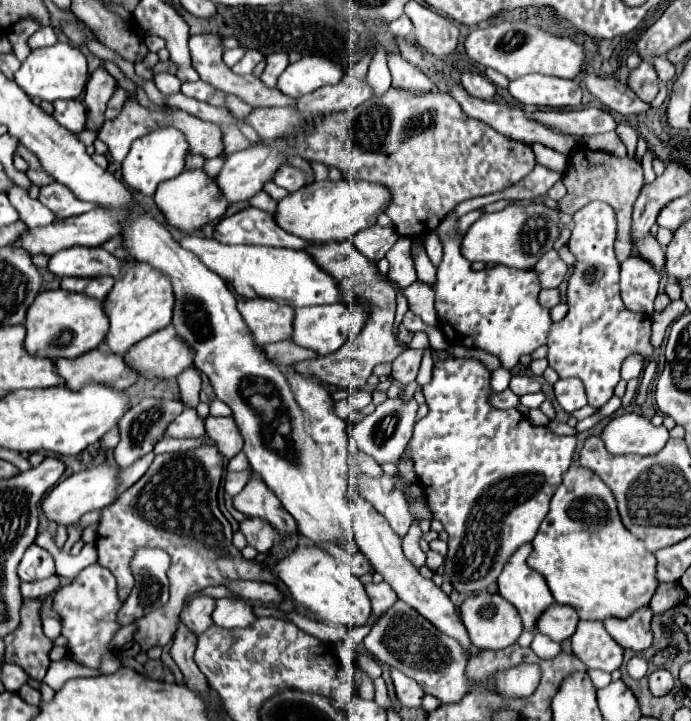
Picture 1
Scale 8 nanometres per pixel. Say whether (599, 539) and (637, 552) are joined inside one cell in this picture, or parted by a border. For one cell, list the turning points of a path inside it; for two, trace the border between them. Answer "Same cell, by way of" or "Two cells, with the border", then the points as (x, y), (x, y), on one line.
Same cell, by way of (597, 543)

